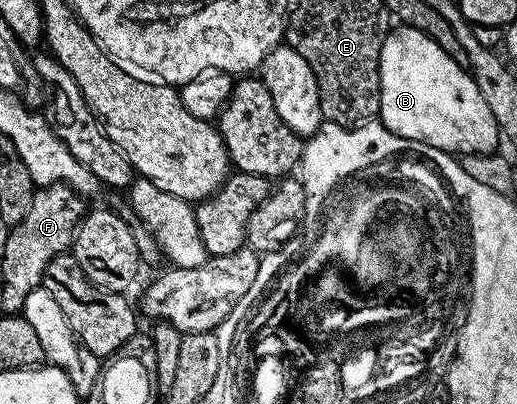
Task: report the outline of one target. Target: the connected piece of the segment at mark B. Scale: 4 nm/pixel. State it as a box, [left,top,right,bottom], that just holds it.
[377,26,501,157]

